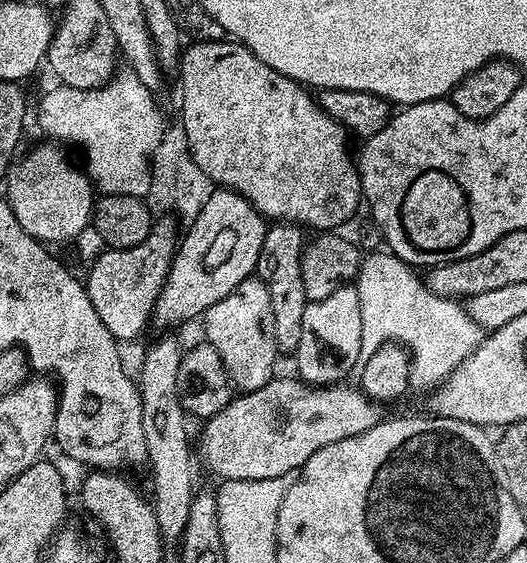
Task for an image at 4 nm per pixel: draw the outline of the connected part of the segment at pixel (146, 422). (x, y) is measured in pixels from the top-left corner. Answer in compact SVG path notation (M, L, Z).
M161 337L149 350L145 353L145 358L141 361L141 374L136 374L135 380L137 382L137 390L141 392L141 426L143 427L143 435L145 436L145 442L147 443L147 451L149 452L147 458L147 469L153 472L153 493L151 492L151 504L153 507L153 514L155 519L159 523L159 531L161 532L161 540L166 546L176 546L180 542L183 531L187 527L187 515L191 511L191 503L193 502L193 494L195 492L195 486L193 486L193 457L195 461L195 453L189 450L189 425L187 420L187 414L183 406L181 406L181 400L179 399L179 363L181 362L181 355L183 352L183 345L180 345L173 337Z

